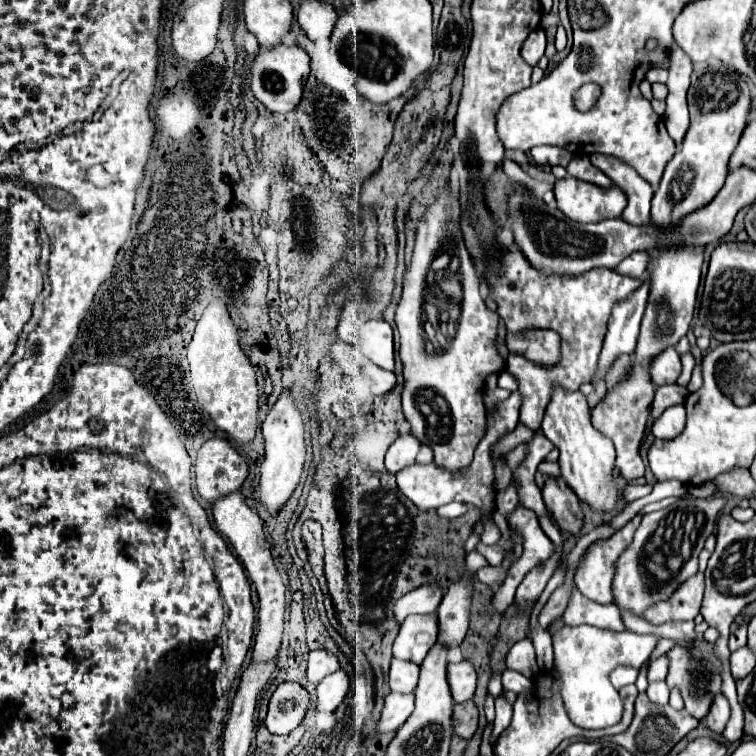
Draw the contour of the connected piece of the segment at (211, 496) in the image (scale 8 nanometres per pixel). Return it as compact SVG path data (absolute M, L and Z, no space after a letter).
M212 438L198 450L194 470L200 498L214 504L222 496L240 490L248 474L248 464L228 440Z

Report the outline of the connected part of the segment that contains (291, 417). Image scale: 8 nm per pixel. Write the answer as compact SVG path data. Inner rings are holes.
M284 390L280 394L278 402L270 408L264 424L262 424L262 434L264 434L264 444L266 444L266 454L260 464L260 486L258 486L258 500L266 508L266 512L274 514L284 508L292 492L296 490L302 468L304 468L304 458L306 458L306 444L304 444L304 422L302 414L294 404L294 394L290 390Z

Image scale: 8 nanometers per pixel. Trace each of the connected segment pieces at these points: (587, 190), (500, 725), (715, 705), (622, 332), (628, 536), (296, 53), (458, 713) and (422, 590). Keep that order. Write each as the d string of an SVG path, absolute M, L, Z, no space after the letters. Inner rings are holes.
M566 176L556 180L554 196L558 208L574 222L600 222L606 218L620 218L626 196L620 188L600 188L578 178Z
M504 692L496 698L496 720L494 720L494 730L492 730L492 740L496 740L500 736L500 732L504 732L504 728L508 728L510 724L510 718L512 718L512 704L506 702L504 698Z
M716 694L714 696L714 702L710 706L710 712L706 714L706 722L708 722L708 728L714 732L714 734L722 734L726 722L730 718L730 706L728 706L728 700L724 694Z
M644 280L642 286L636 288L636 292L632 292L628 298L624 298L612 308L612 314L608 320L608 332L604 338L604 348L598 360L598 372L592 384L596 384L600 376L606 376L608 366L620 354L634 352L636 338L640 332L640 320L642 320L646 300L648 300L648 292L650 292L650 280Z
M642 514L634 516L634 520L630 520L612 538L604 542L596 542L590 548L586 560L576 572L576 586L584 596L588 596L590 600L596 600L598 604L606 604L614 600L612 580L616 572L616 562L622 550L630 546L640 522L642 522Z
M276 44L274 48L268 50L260 48L260 52L252 60L250 72L252 72L250 90L256 96L256 100L260 100L272 112L290 112L302 98L304 80L308 78L310 72L310 56L300 46Z
M464 702L464 704L454 704L452 706L452 730L460 738L468 740L478 728L478 710L474 702Z
M436 584L420 586L420 588L404 594L394 604L396 622L402 624L404 618L410 616L410 614L432 614L432 612L436 612L442 596L444 596L444 592Z

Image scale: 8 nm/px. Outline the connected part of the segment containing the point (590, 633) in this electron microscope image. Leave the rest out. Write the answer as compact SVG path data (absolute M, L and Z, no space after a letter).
M564 626L552 632L554 664L562 676L562 698L566 712L580 728L606 728L620 722L624 706L618 690L610 684L610 672L618 664L640 668L658 644L658 636L638 636L632 632L614 632L584 626Z

